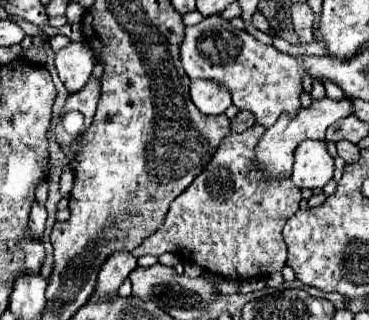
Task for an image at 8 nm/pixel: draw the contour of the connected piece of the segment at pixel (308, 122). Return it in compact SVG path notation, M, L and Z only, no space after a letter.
M331 98L313 100L313 104L309 108L299 108L295 118L289 118L287 114L281 114L279 120L271 128L267 128L267 132L263 134L263 138L261 138L259 146L257 146L257 160L259 160L261 170L265 172L265 176L277 178L277 176L291 174L295 148L303 140L325 140L325 130L331 124L335 124L337 120L347 118L349 114L353 114L353 102L349 98L343 98L339 102L335 102Z

